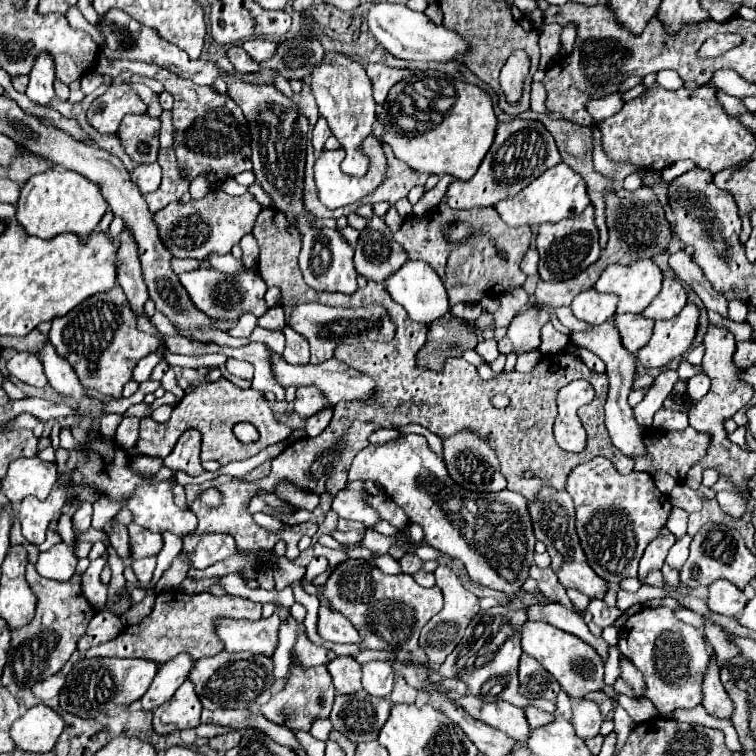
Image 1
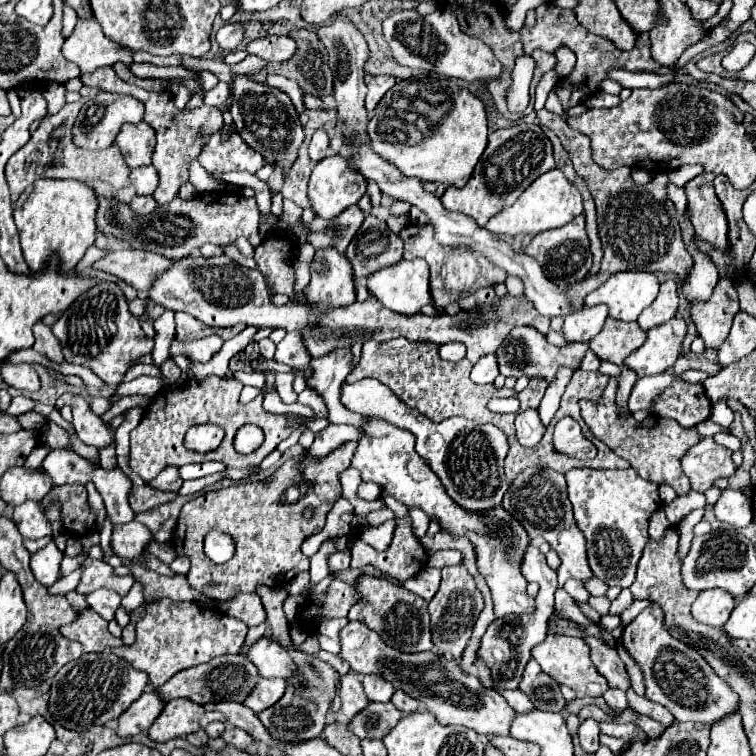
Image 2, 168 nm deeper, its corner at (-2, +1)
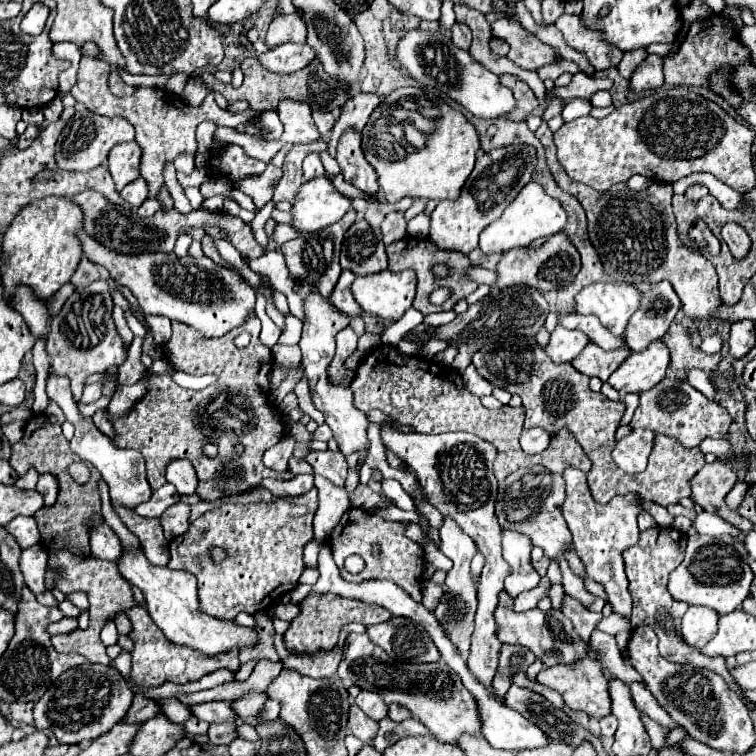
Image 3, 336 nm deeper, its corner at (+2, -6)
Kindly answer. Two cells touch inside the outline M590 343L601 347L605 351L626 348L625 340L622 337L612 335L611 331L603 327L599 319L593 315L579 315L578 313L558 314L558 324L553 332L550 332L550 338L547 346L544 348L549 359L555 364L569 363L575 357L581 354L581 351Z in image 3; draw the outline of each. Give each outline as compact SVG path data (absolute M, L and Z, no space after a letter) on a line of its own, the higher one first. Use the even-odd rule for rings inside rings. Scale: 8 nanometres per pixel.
M578 313L558 314L558 325L570 330L581 330L587 335L590 343L601 347L605 351L626 348L622 337L612 335L611 331L603 327L599 319L593 315L579 315Z
M557 324L555 330L550 332L549 342L544 350L553 363L569 363L581 354L589 342L583 331L565 329Z

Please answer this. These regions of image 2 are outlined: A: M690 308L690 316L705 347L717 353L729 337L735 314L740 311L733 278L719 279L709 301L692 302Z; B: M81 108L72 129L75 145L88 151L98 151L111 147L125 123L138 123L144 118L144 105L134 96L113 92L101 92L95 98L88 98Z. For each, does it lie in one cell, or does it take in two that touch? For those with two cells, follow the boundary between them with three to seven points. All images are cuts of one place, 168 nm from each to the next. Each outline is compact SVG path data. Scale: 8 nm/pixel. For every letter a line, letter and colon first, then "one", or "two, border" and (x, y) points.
A: one
B: one

